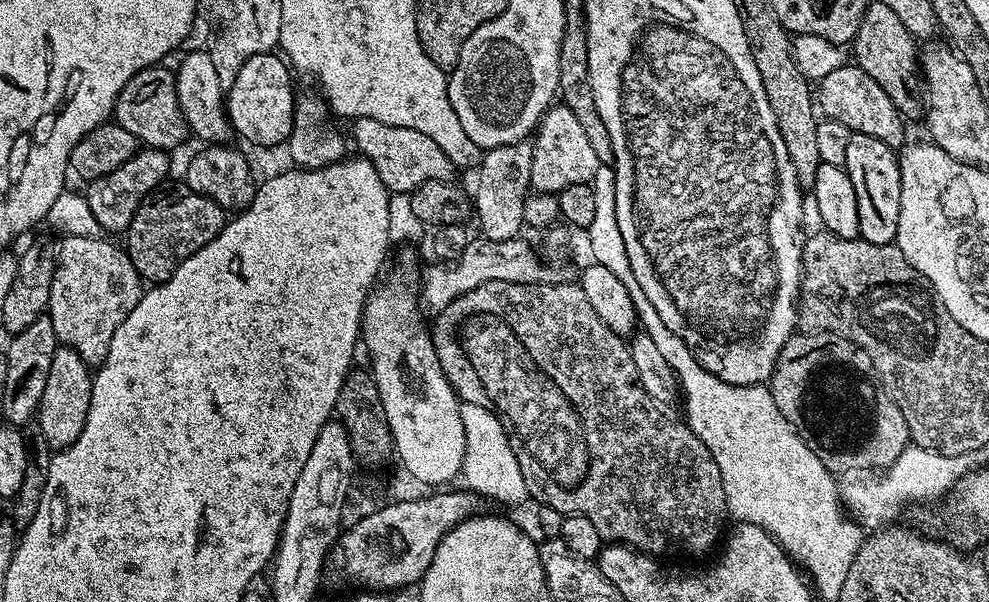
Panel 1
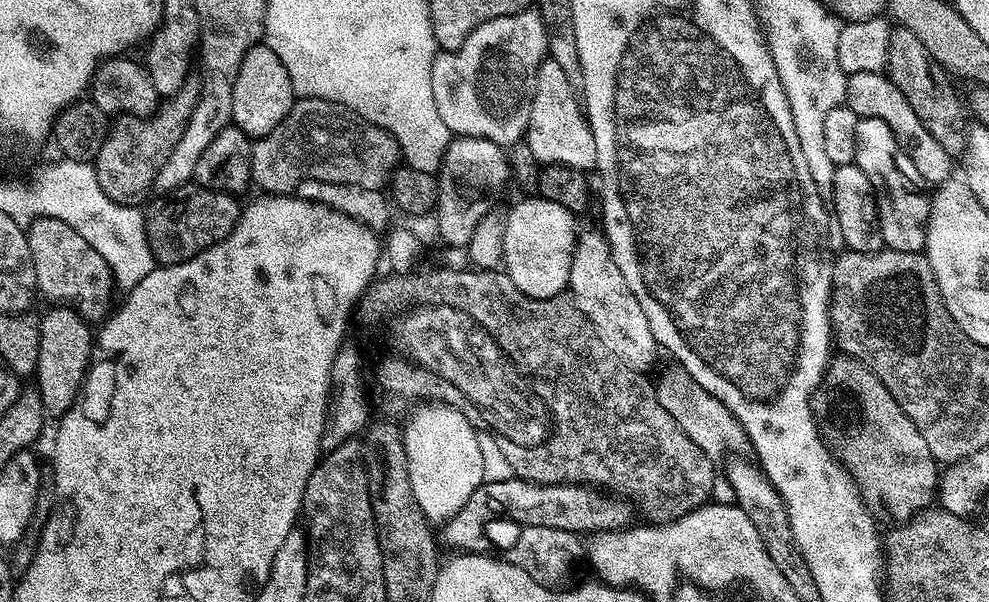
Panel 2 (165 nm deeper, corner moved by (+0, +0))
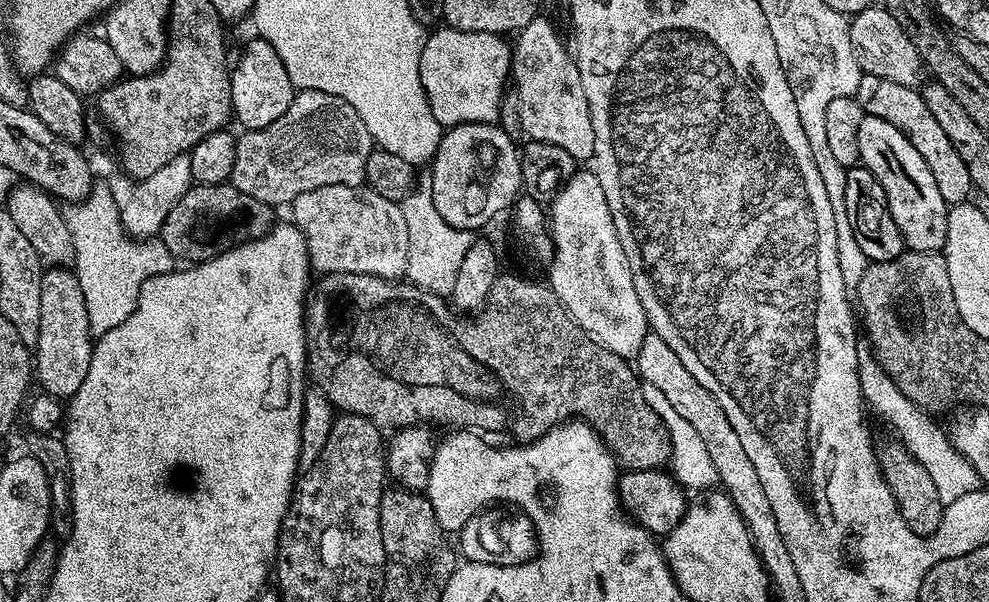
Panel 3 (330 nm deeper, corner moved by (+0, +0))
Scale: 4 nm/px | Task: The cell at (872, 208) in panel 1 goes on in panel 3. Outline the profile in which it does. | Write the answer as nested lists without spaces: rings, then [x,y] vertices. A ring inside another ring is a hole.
[[[866,115],[858,130],[858,150],[860,164],[868,168],[870,174],[882,182],[882,190],[886,190],[890,214],[905,245],[914,252],[941,251],[946,242],[950,205],[942,198],[938,182],[934,182],[934,174],[930,174],[930,166],[926,166],[922,154],[910,146],[902,130],[894,130],[894,126],[890,126],[890,122],[882,122],[882,118]]]

